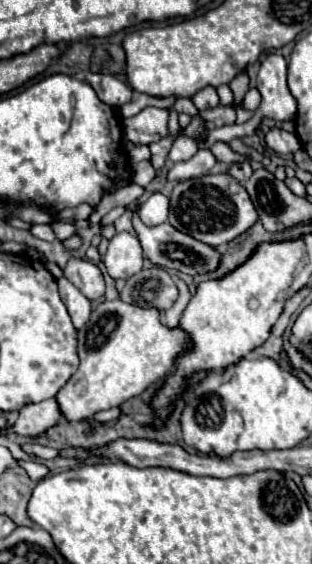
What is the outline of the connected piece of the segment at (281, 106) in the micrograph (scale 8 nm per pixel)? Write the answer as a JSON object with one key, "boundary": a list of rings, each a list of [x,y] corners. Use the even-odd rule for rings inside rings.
{"boundary":[[[270,53],[258,71],[258,91],[262,95],[260,109],[254,115],[254,125],[270,117],[276,121],[292,121],[296,117],[296,101],[287,85],[288,62],[278,53]]]}

